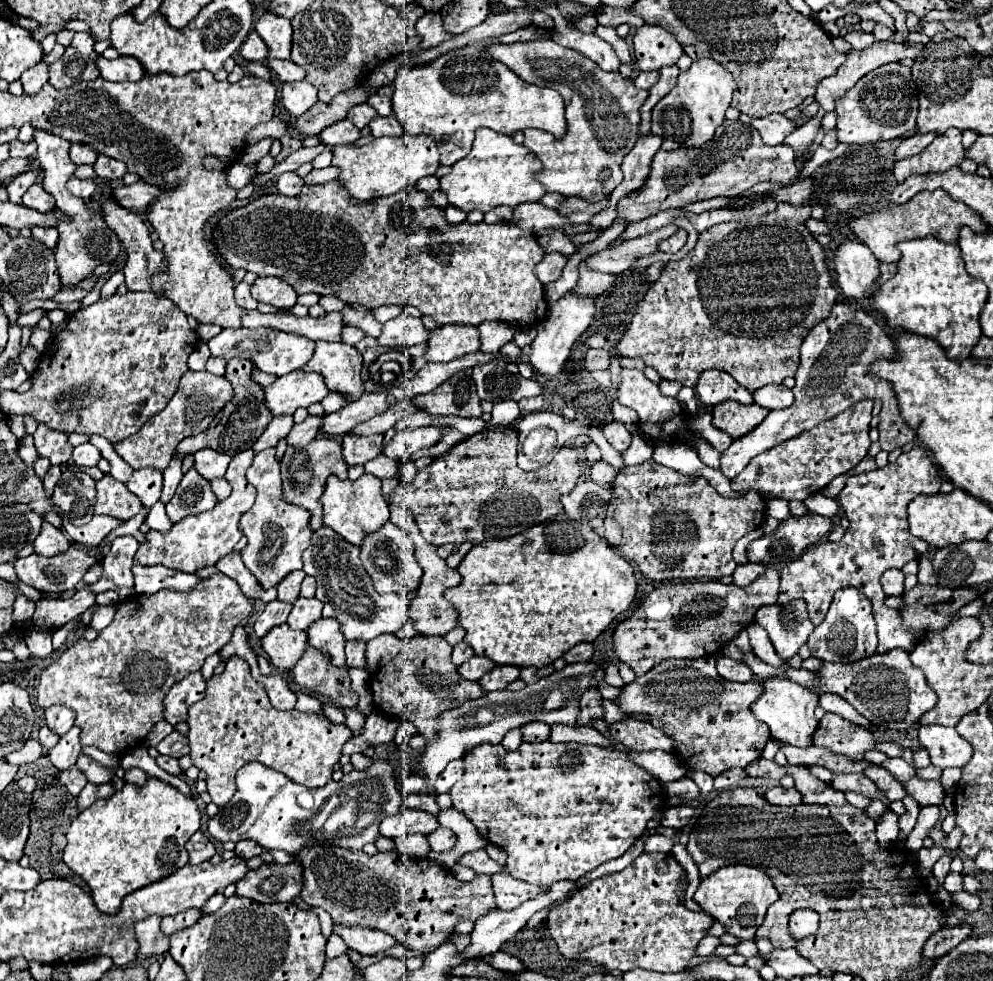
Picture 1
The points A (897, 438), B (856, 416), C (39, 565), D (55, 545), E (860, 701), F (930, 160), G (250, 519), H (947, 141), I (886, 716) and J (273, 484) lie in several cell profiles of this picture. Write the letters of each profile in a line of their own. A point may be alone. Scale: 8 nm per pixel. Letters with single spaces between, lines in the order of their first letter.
A
B
C
D
E I
F H
G J

